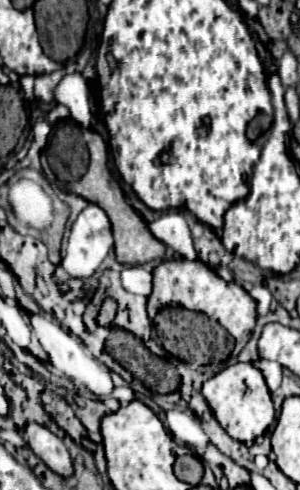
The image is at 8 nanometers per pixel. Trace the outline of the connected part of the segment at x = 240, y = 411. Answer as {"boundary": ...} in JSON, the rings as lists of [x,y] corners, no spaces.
{"boundary":[[[236,363],[230,365],[226,369],[222,369],[218,375],[214,375],[212,379],[208,379],[202,385],[202,395],[208,401],[214,417],[218,419],[218,423],[224,427],[224,431],[234,439],[234,417],[264,417],[264,419],[252,419],[252,421],[262,421],[262,423],[244,423],[238,427],[250,427],[250,435],[246,435],[250,441],[254,441],[254,437],[260,437],[266,433],[266,429],[274,423],[276,413],[274,413],[274,405],[272,405],[272,397],[270,391],[266,387],[264,375],[260,373],[260,369],[256,369],[252,363]]]}

